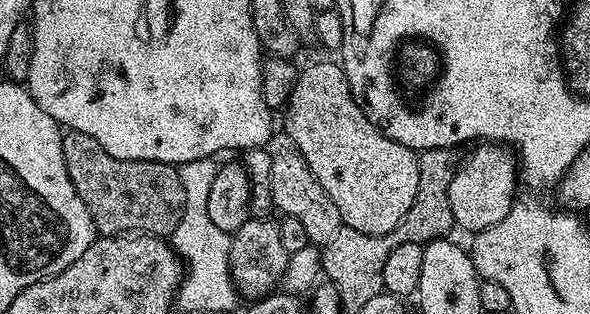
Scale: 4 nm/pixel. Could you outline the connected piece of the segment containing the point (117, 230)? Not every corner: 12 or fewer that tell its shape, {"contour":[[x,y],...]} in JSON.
{"contour":[[73,129],[62,159],[99,236],[171,238],[177,166]]}

